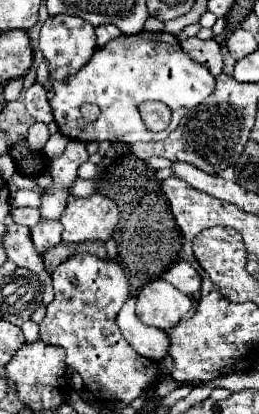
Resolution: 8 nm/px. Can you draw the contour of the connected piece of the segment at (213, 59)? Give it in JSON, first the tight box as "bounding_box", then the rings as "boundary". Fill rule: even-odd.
{"bounding_box":[181,37,223,77],"boundary":[[[191,37],[191,39],[183,41],[181,47],[183,47],[185,55],[189,55],[193,61],[205,65],[213,77],[217,77],[217,75],[221,73],[223,55],[221,55],[219,43],[217,43],[215,39],[201,41],[201,39],[197,39],[197,37]]]}

